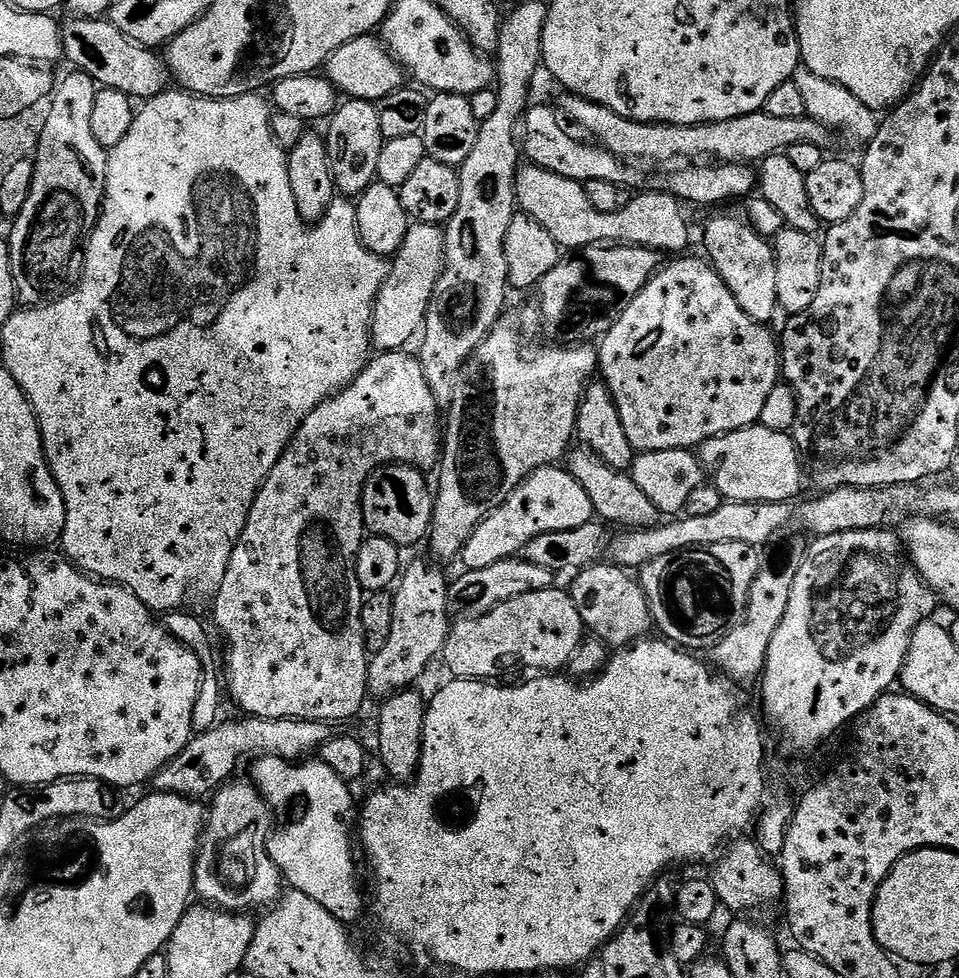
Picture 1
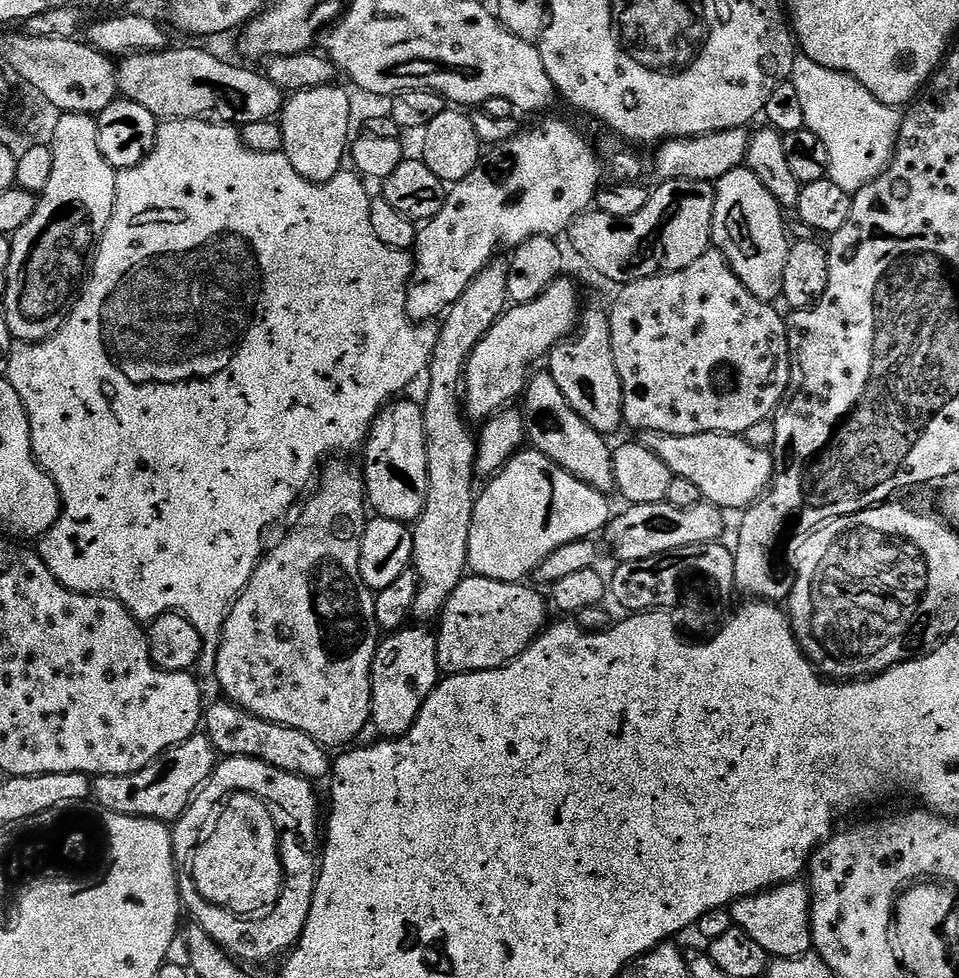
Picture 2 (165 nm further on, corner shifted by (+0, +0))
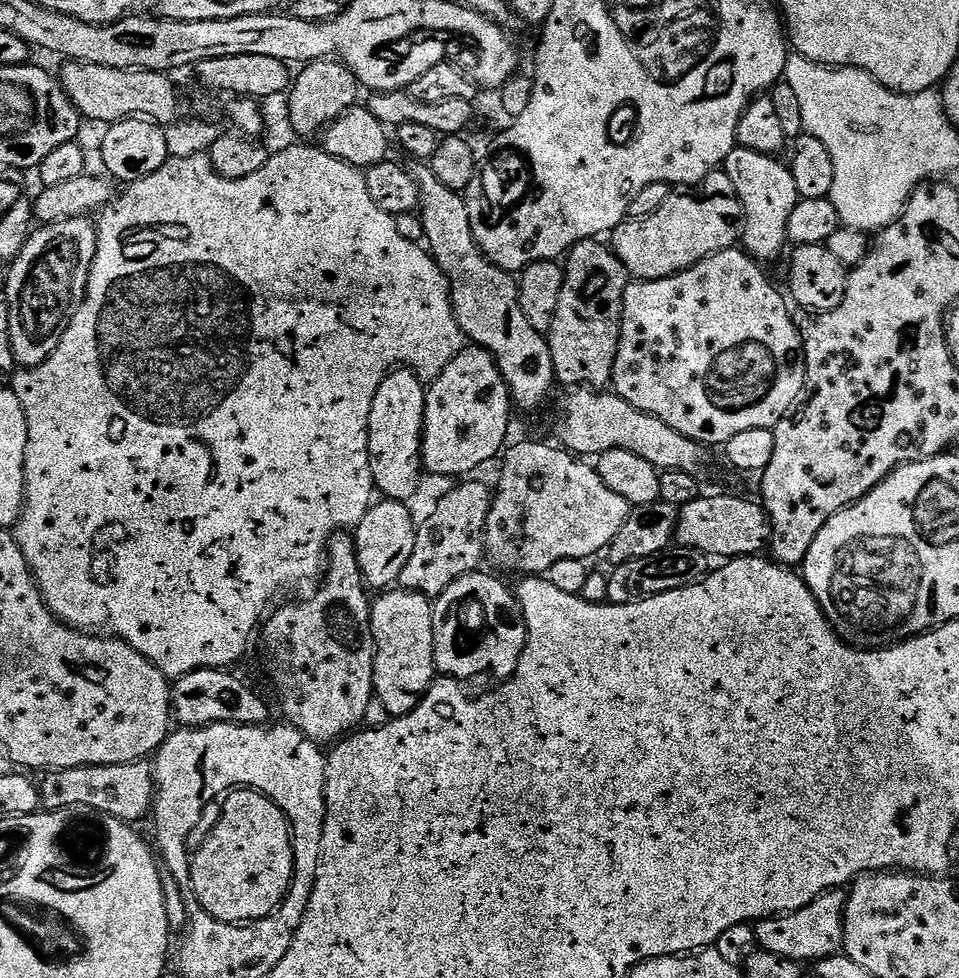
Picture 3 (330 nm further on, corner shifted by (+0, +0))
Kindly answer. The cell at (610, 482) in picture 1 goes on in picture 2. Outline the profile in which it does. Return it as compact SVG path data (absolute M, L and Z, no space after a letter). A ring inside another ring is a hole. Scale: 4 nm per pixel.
M541 370L533 375L526 385L522 396L522 415L526 440L535 451L542 453L550 462L578 478L583 484L589 484L594 490L608 494L615 489L614 466L612 465L613 449L608 448L605 433L594 430L566 402L558 382L554 382L552 373Z

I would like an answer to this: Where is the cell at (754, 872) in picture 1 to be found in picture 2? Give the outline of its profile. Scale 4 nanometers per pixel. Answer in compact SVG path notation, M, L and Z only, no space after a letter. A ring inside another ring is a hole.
M797 878L766 892L743 896L731 905L730 913L733 925L758 942L769 957L807 956L813 951L812 889L803 879Z

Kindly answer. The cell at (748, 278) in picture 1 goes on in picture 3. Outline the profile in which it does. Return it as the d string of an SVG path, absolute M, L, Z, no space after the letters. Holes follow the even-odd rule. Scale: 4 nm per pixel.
M737 147L723 162L723 172L734 182L734 190L744 211L743 251L753 260L776 260L788 244L788 219L798 202L792 169L776 156Z

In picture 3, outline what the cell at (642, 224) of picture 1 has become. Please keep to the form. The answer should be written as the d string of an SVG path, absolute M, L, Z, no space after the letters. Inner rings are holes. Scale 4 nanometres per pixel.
M717 170L700 184L691 185L687 190L670 194L666 202L650 218L639 222L625 222L611 233L610 247L617 258L624 263L629 277L637 280L661 280L674 274L693 268L698 262L716 252L724 252L727 248L737 247L738 241L744 234L744 211L740 205L738 194L734 190L734 182L723 172Z

